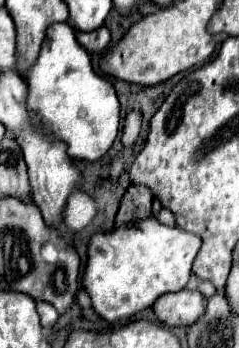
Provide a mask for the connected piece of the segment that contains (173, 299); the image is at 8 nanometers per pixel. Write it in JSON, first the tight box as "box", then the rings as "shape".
{"box":[153,289,205,327],"shape":[[[183,289],[179,293],[163,295],[153,309],[159,321],[167,323],[169,327],[189,327],[205,313],[205,297],[197,289]]]}

